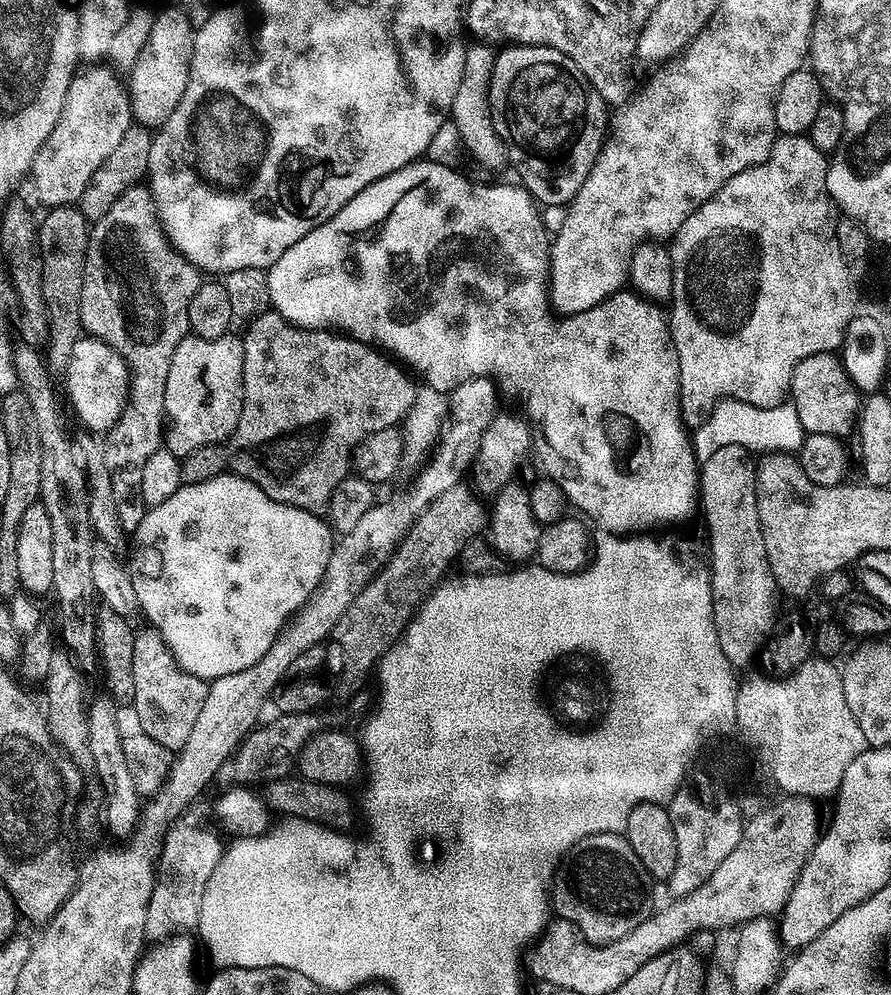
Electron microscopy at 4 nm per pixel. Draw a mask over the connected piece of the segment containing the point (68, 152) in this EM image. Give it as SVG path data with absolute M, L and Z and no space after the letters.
M88 66L88 69L77 71L72 80L72 90L68 94L68 101L60 115L60 121L50 130L50 138L38 150L36 160L32 164L30 180L36 183L36 192L40 200L48 208L57 208L63 204L75 205L82 198L82 190L94 178L94 170L110 158L110 153L122 142L122 134L134 123L132 118L132 98L129 95L127 83L121 78L121 73L115 67L96 68L100 66Z

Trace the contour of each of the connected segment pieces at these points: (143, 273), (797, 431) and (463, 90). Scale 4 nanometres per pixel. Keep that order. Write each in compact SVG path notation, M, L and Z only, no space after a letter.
M151 187L128 188L91 225L88 234L88 249L84 259L84 281L82 282L82 302L80 303L80 326L89 337L109 344L128 363L130 387L128 405L120 415L120 421L103 437L104 465L110 470L110 482L114 486L114 510L118 512L118 522L125 533L135 532L138 522L142 522L146 505L142 498L142 470L146 458L162 446L166 431L166 378L170 374L170 358L178 350L178 342L189 335L188 311L190 298L198 294L202 283L202 273L173 246L160 224L160 213Z
M721 400L716 409L695 429L690 444L697 461L710 458L722 446L742 446L752 454L786 452L796 454L803 446L806 433L802 422L798 422L796 408L791 402L785 402L773 408L750 406L741 400Z
M484 42L469 43L467 50L462 82L458 86L458 94L454 94L454 106L450 113L450 120L459 131L468 156L472 155L484 168L505 167L508 164L508 155L504 149L504 143L500 141L494 130L490 102L488 101L488 83L490 82L495 53Z

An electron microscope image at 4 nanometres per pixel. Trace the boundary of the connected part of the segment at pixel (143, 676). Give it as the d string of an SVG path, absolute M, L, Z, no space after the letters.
M145 627L145 632L137 631L134 635L134 694L130 701L130 707L136 711L135 723L154 742L161 746L166 746L173 754L180 751L182 746L186 746L186 738L190 738L190 733L194 731L194 722L198 719L198 713L202 711L202 702L206 702L208 684L199 680L194 674L182 670L174 658L174 654L166 646L162 634L158 634L155 628Z

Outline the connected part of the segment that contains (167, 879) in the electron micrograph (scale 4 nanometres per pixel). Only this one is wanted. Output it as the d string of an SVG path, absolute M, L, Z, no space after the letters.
M181 818L169 828L164 836L156 862L156 880L153 882L150 902L146 906L146 926L144 927L145 937L149 941L168 942L173 938L183 937L188 931L195 929L200 923L200 911L202 910L202 894L208 885L210 874L218 866L218 862L224 856L226 847L225 841L220 841L221 833L212 832L208 824L200 820L188 820Z

